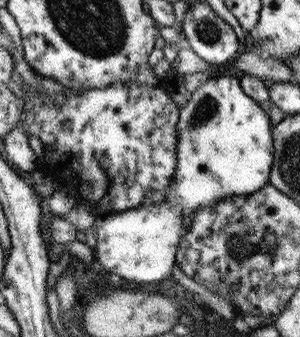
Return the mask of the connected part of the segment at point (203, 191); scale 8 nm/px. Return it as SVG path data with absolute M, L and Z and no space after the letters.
M235 75L211 77L192 94L187 104L180 108L176 121L177 171L173 177L173 187L167 191L165 201L160 204L143 204L129 208L123 213L99 217L94 224L97 233L97 248L93 251L103 271L129 279L144 286L169 282L177 250L191 226L191 216L197 209L215 205L223 198L231 196L251 196L269 184L269 173L274 161L274 141L271 120L240 86Z

